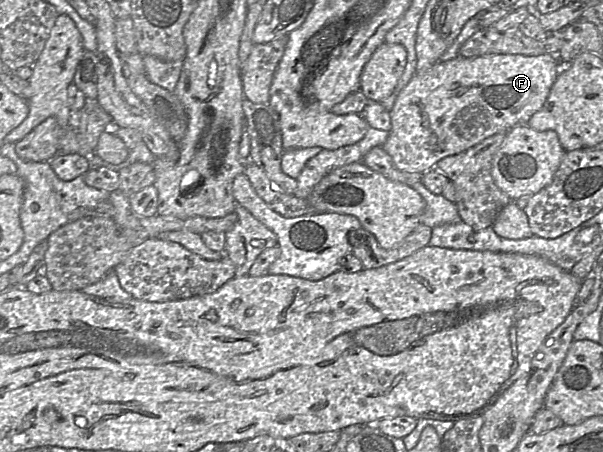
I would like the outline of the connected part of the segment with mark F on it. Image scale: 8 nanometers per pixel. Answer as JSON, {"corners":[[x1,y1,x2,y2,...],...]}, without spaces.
{"corners":[[494,54,489,56,478,56,470,58,458,55,456,58,450,61,438,61,425,71,415,73,409,83,397,96,393,108,389,112,391,128,388,131,388,137,382,147,391,157,397,169,406,172,417,172,424,174,425,172,434,169,437,162,443,158,459,154,480,143,484,139,487,139,500,132,508,132,511,128,517,125,526,125,531,116,539,111,544,105,551,87,553,86,560,72,560,61,555,54,543,54,539,56]]}

